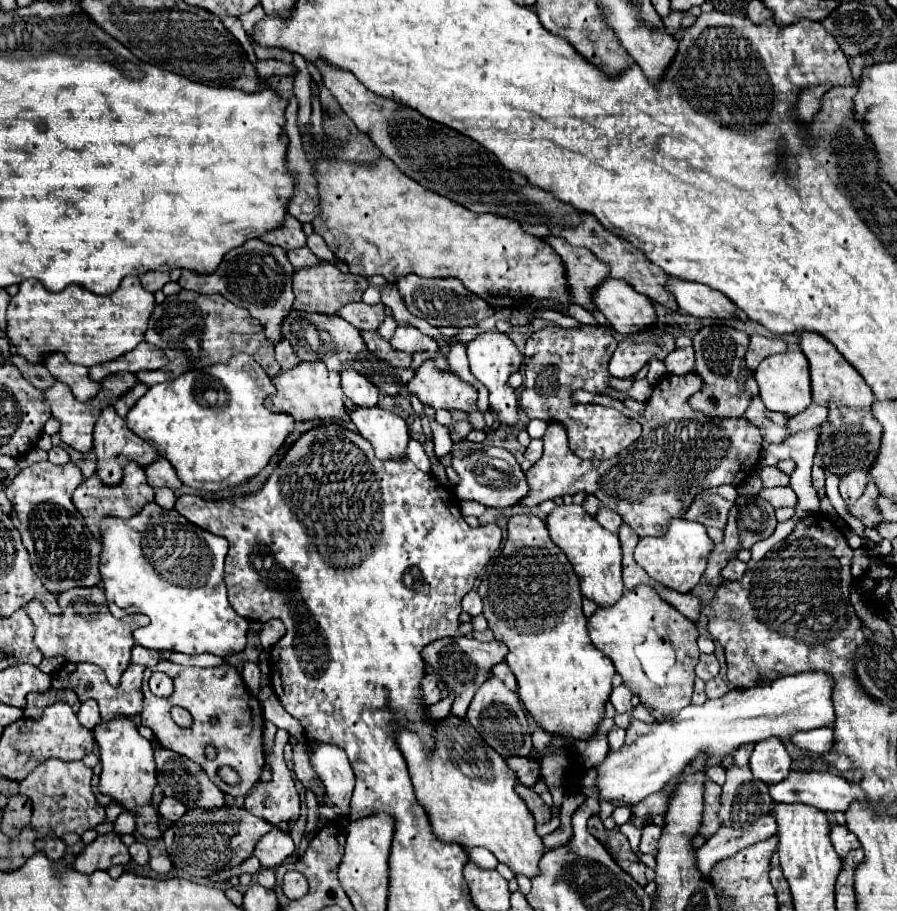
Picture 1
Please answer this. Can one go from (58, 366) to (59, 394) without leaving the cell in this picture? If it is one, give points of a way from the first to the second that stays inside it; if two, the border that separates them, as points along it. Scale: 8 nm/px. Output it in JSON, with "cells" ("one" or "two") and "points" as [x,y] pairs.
{"cells":"two","points":[[57,382],[68,385],[76,399],[81,402],[95,399],[101,391],[101,383]]}

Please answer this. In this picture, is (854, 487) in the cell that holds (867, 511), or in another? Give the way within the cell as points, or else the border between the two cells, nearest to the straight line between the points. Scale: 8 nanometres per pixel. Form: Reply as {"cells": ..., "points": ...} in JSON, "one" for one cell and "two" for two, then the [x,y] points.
{"cells":"two","points":[[848,506],[852,506],[853,504],[856,504],[858,502],[858,499],[864,494],[864,491],[866,490],[867,484],[869,483],[870,479]]}

